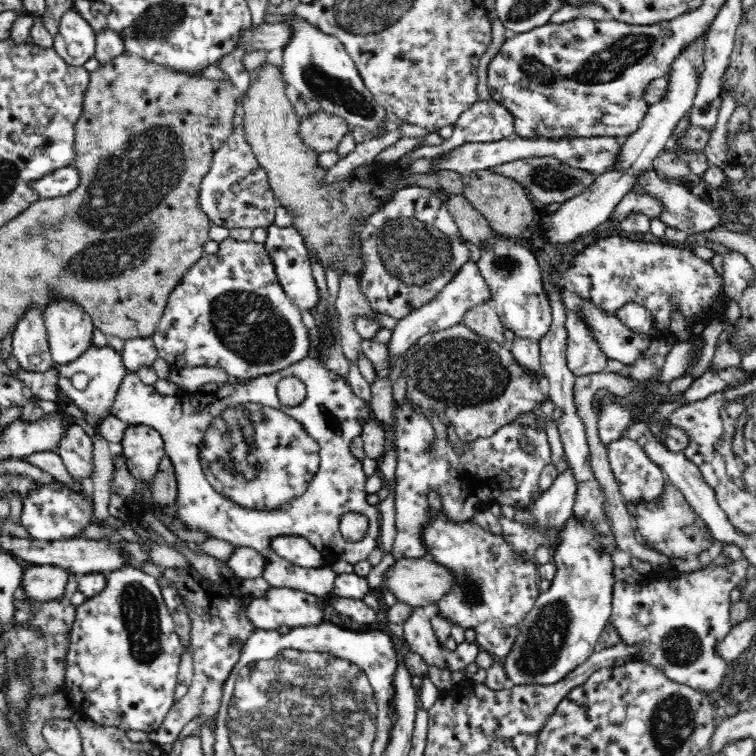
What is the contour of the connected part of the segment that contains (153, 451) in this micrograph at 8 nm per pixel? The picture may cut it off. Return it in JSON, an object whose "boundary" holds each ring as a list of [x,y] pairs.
{"boundary":[[[129,425],[121,444],[130,474],[142,484],[151,483],[166,455],[161,434],[150,426]]]}

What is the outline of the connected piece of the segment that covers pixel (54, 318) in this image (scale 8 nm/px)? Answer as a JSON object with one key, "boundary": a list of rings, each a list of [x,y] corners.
{"boundary":[[[53,301],[43,311],[49,351],[58,365],[70,364],[88,350],[95,326],[88,313],[72,301]]]}

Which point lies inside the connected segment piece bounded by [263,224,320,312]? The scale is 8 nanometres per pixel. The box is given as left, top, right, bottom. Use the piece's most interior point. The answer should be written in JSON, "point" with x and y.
{"point":[286,247]}

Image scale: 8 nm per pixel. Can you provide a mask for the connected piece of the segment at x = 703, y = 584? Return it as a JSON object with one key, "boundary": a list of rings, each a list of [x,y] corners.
{"boundary":[[[724,544],[722,553],[730,557],[728,566],[706,566],[702,570],[681,572],[672,566],[666,570],[652,570],[640,580],[629,584],[616,581],[612,594],[612,612],[609,622],[615,626],[621,640],[628,646],[639,648],[637,658],[658,670],[679,684],[688,685],[702,692],[712,692],[721,688],[730,670],[730,664],[715,652],[716,645],[732,630],[734,621],[730,619],[730,591],[745,578],[751,565],[735,544]]]}

